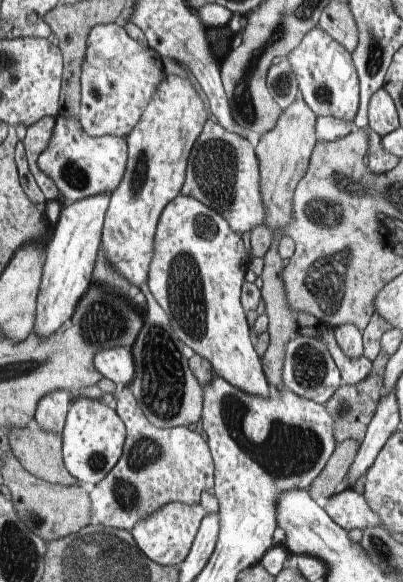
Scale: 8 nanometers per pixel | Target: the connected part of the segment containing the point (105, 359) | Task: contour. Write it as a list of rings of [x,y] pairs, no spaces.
[[[130,347],[101,351],[95,357],[95,366],[103,378],[110,379],[118,387],[128,387],[134,381],[135,367]]]

